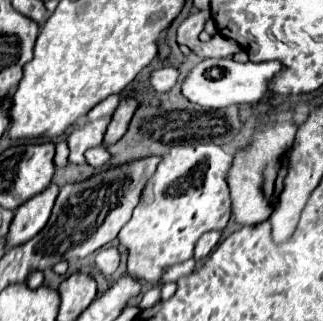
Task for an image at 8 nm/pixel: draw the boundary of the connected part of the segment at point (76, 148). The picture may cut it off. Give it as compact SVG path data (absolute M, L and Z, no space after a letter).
M113 94L113 96L105 98L103 102L99 102L97 106L91 108L91 112L87 114L87 122L83 126L77 126L67 138L67 144L69 144L69 150L71 150L69 162L87 164L85 152L103 142L103 134L105 134L105 130L111 122L111 116L117 110L119 102L125 100L125 98L127 96Z

